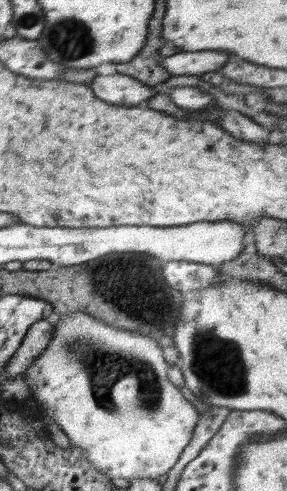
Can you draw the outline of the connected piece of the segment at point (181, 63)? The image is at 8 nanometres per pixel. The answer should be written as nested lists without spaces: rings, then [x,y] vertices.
[[[193,51],[193,53],[175,53],[164,57],[161,66],[171,75],[198,75],[208,71],[219,71],[227,61],[231,59],[231,53],[227,51]]]

